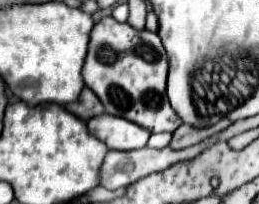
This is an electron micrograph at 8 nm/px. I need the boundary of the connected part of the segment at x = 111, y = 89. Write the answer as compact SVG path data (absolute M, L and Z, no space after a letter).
M104 17L94 25L88 57L84 61L84 83L98 95L108 115L134 121L152 133L172 133L182 121L170 107L166 77L168 59L158 33L148 29L138 31L128 23L118 23L114 17Z

